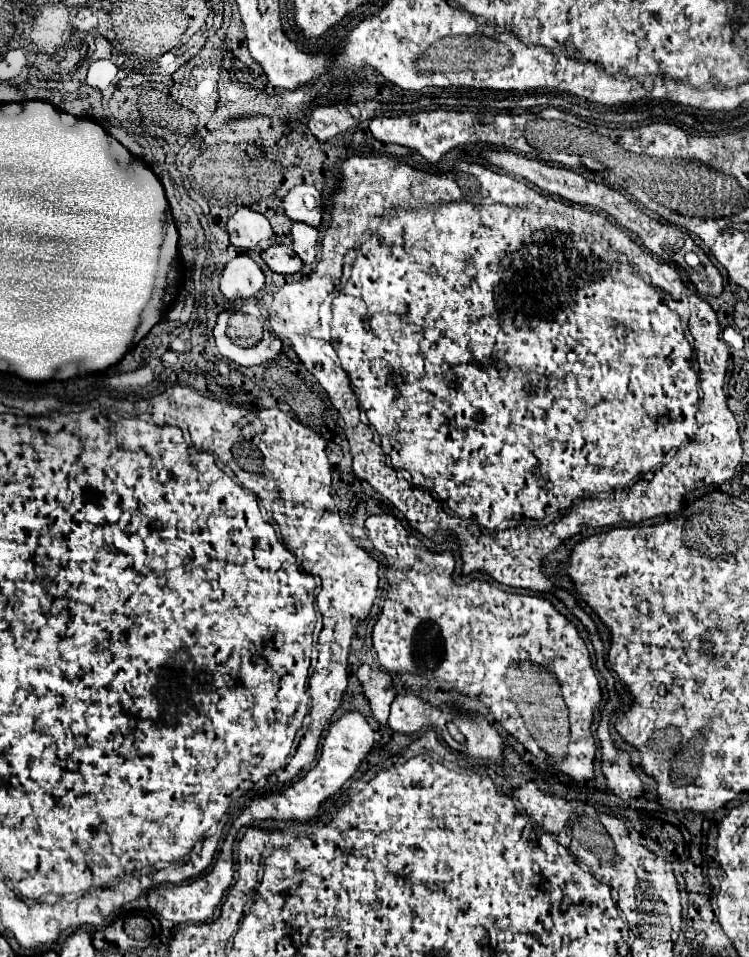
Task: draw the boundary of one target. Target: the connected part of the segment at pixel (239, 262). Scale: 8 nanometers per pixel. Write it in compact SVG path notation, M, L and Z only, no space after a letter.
M239 254L237 258L229 260L219 276L219 290L227 300L251 298L263 288L263 284L263 272L247 254Z

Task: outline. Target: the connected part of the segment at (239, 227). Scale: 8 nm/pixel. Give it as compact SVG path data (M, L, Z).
M239 206L239 210L231 214L227 222L227 232L231 244L237 248L253 248L273 236L269 220L247 206Z

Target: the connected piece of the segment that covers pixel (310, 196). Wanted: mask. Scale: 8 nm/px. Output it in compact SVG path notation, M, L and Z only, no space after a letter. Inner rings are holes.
M301 184L289 190L289 194L283 198L283 210L291 220L305 222L317 228L321 224L323 202L325 202L323 192L319 192L315 186Z

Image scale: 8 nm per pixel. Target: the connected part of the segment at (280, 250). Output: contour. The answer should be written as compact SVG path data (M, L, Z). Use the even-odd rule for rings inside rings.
M283 244L269 246L267 250L261 252L261 258L277 274L295 274L303 268L303 262L301 262L301 258L297 258L293 248L283 246Z

